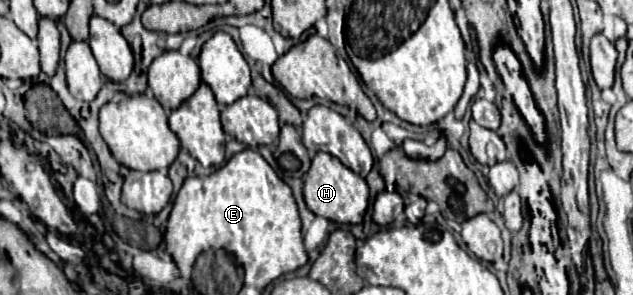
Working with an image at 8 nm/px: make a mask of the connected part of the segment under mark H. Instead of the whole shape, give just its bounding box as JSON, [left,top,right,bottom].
[304,151,368,225]

